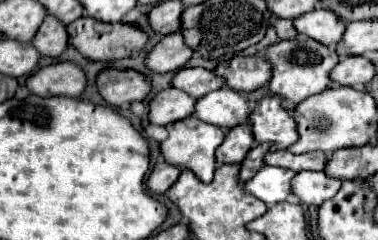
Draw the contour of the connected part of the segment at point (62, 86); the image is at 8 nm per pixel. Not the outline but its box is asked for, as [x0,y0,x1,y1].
[26,62,86,96]

